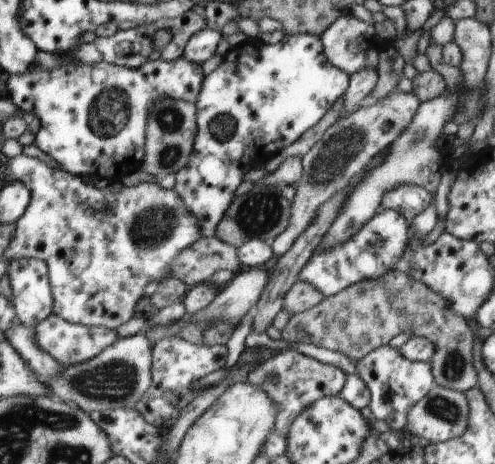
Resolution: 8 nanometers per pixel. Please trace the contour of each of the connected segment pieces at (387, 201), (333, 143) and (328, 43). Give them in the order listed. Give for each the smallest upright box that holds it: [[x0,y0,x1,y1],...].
[[381,186,434,222],[271,92,420,259],[320,14,389,75]]

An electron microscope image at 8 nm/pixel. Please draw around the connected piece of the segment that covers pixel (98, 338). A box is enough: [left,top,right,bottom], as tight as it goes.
[35,314,119,366]

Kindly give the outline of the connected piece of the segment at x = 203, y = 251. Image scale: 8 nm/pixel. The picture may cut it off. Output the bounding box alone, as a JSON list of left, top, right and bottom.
[170,235,242,287]

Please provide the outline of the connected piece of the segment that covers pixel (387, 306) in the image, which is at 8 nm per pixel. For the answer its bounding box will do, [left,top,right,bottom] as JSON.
[280,267,478,392]

